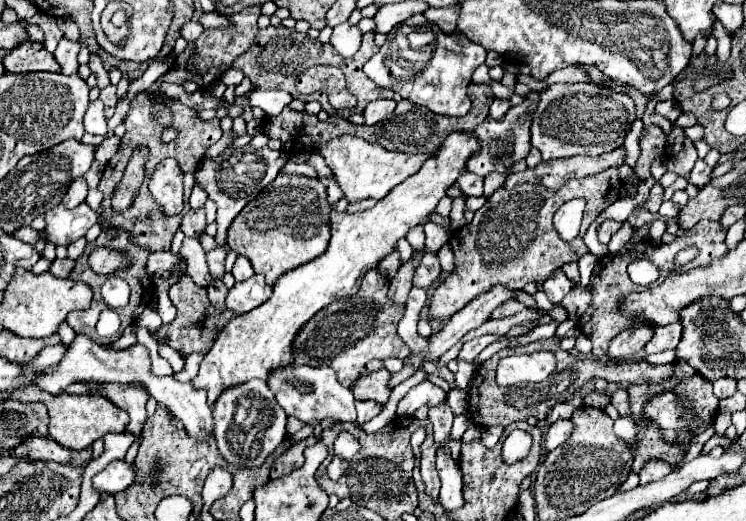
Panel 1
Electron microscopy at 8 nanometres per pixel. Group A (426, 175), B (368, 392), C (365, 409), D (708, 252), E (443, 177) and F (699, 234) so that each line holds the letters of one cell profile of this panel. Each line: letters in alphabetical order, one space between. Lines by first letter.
A E
B
C
D F

